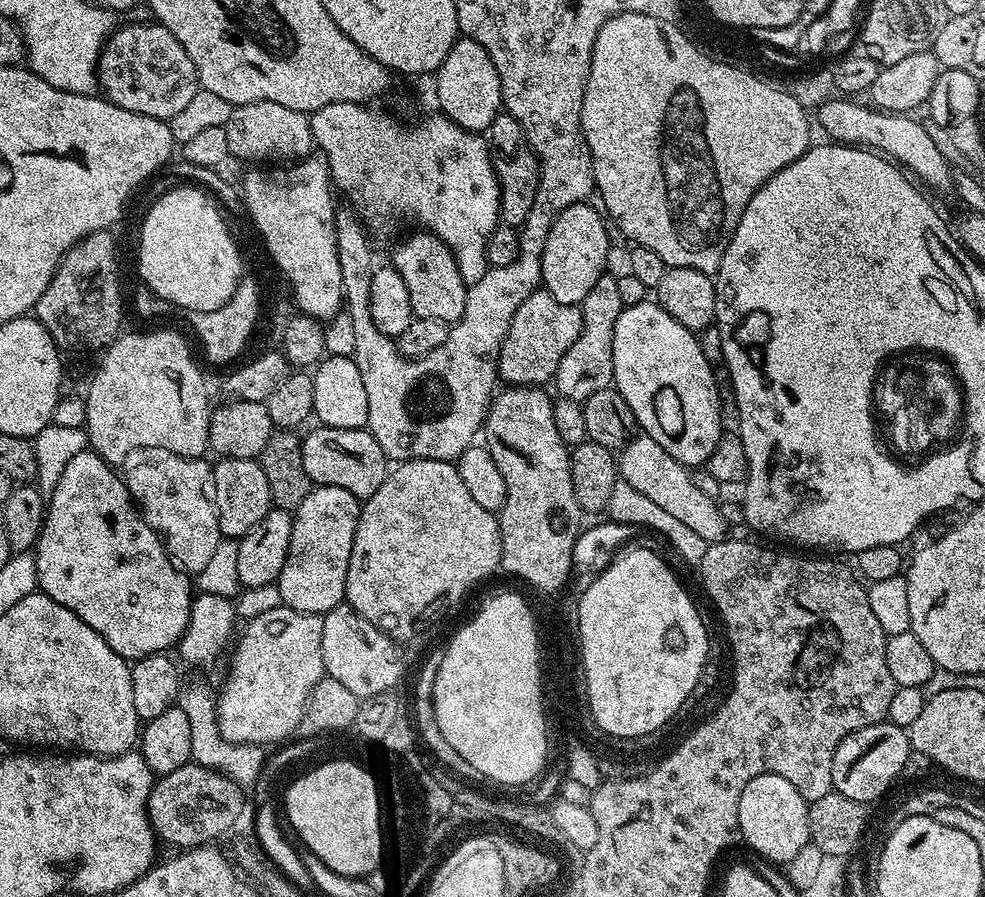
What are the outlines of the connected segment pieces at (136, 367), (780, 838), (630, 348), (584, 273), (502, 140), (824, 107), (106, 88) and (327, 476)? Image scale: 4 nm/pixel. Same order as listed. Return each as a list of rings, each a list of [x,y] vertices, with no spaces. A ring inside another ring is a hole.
[[[160,328],[157,332],[126,332],[117,335],[103,349],[99,357],[100,365],[88,384],[85,425],[88,440],[92,443],[89,444],[91,451],[97,452],[107,464],[113,466],[123,465],[124,459],[137,450],[154,448],[165,448],[183,456],[203,457],[204,451],[208,452],[210,448],[208,388],[187,342],[168,328]]]
[[[761,776],[755,785],[756,793],[745,790],[738,798],[738,836],[745,840],[764,862],[787,861],[809,843],[808,806],[801,792],[775,776]]]
[[[656,302],[630,304],[614,326],[614,387],[630,406],[639,431],[654,438],[666,454],[685,466],[707,465],[714,446],[722,435],[720,428],[720,392],[716,389],[713,365],[702,354],[699,339],[686,326],[674,322],[670,314]]]
[[[591,203],[575,204],[562,214],[550,226],[550,238],[546,238],[546,250],[542,250],[542,288],[558,302],[579,305],[590,294],[594,282],[605,275],[610,249],[606,230],[609,225],[605,217],[600,216]]]
[[[507,110],[499,112],[494,122],[490,122],[486,139],[494,174],[500,187],[499,219],[509,224],[511,228],[519,229],[520,225],[526,222],[526,214],[530,214],[530,210],[534,207],[534,198],[538,194],[540,160],[535,150],[528,145],[522,126],[518,126],[518,122]]]
[[[831,98],[820,105],[816,115],[829,139],[846,146],[863,146],[881,152],[890,157],[907,171],[912,170],[928,185],[934,188],[944,188],[951,185],[952,170],[949,162],[938,150],[938,146],[928,134],[925,125],[908,114],[886,113],[879,109],[862,106],[850,98]]]
[[[149,22],[136,24],[133,28],[119,28],[104,41],[100,62],[96,65],[98,88],[103,99],[134,114],[172,120],[201,89],[190,54],[182,50],[182,42],[161,24]]]
[[[367,427],[363,428],[325,428],[316,429],[302,440],[302,466],[306,466],[306,474],[313,485],[329,488],[338,486],[342,490],[350,490],[356,499],[363,502],[386,482],[390,471],[388,455],[378,446]]]

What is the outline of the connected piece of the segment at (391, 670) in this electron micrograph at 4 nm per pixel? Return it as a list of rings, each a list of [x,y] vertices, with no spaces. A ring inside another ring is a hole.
[[[346,602],[323,613],[323,617],[321,644],[326,676],[336,679],[359,698],[393,691],[397,687],[395,684],[404,676],[401,645],[366,622],[366,618],[358,615]]]

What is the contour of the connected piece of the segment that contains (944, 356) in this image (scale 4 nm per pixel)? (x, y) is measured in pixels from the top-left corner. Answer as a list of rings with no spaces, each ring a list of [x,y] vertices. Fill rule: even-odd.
[[[908,344],[908,348],[884,352],[880,371],[868,384],[868,397],[876,452],[892,458],[892,468],[900,468],[900,472],[920,472],[936,456],[948,456],[968,440],[968,384],[964,384],[956,360],[940,348]]]

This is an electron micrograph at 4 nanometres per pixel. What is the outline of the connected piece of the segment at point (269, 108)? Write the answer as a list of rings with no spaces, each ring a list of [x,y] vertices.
[[[254,102],[233,107],[224,125],[229,153],[248,162],[295,162],[313,151],[312,121],[298,110],[278,106],[278,102]]]

